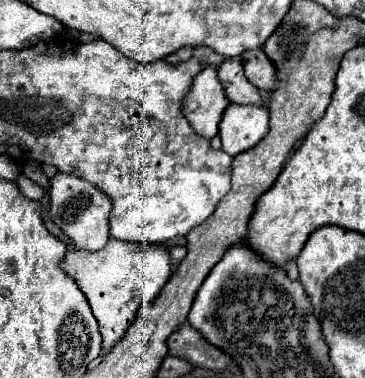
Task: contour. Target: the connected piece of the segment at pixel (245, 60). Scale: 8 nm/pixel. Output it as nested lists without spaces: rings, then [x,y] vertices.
[[[252,49],[246,51],[242,55],[242,65],[244,65],[244,75],[246,79],[256,85],[258,89],[264,91],[272,91],[272,87],[276,87],[274,77],[276,77],[276,69],[272,67],[270,59],[264,55],[262,49]]]

